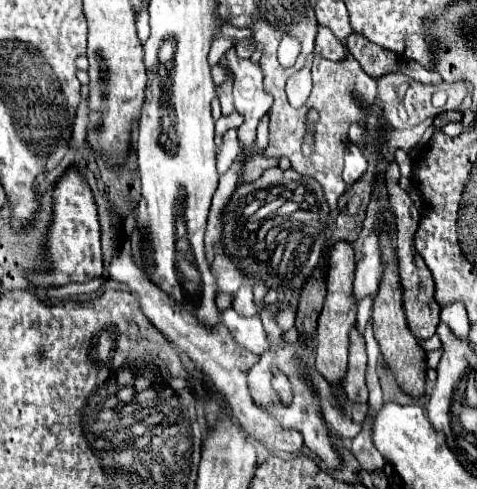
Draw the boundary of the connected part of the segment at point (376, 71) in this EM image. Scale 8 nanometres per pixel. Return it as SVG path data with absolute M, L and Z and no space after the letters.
M353 32L347 38L347 50L357 62L361 62L361 68L371 78L381 78L397 68L397 54L369 42L363 34Z

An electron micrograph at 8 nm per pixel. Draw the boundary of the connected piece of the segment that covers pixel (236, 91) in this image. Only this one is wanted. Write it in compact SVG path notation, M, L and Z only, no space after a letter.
M235 50L227 52L229 68L233 72L235 84L233 84L233 106L235 110L245 116L243 126L239 128L239 142L241 152L245 156L253 154L253 142L255 142L255 128L263 114L273 106L273 98L269 92L265 92L263 86L263 70L259 64L251 62L249 58L237 58Z

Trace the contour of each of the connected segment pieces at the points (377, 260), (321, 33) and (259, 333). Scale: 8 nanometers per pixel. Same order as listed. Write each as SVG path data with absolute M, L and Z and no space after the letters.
M375 240L363 242L363 254L361 260L357 262L357 272L355 272L355 298L357 302L363 300L367 294L375 294L379 288L379 282L383 278L383 256L381 256L381 246Z
M319 26L317 40L315 40L315 54L327 58L327 60L343 60L347 56L347 50L343 44L327 30L325 26Z
M227 308L223 312L223 324L233 332L237 342L241 342L247 350L255 354L263 354L271 348L271 342L267 338L267 332L259 320L259 316L239 316L233 308Z

